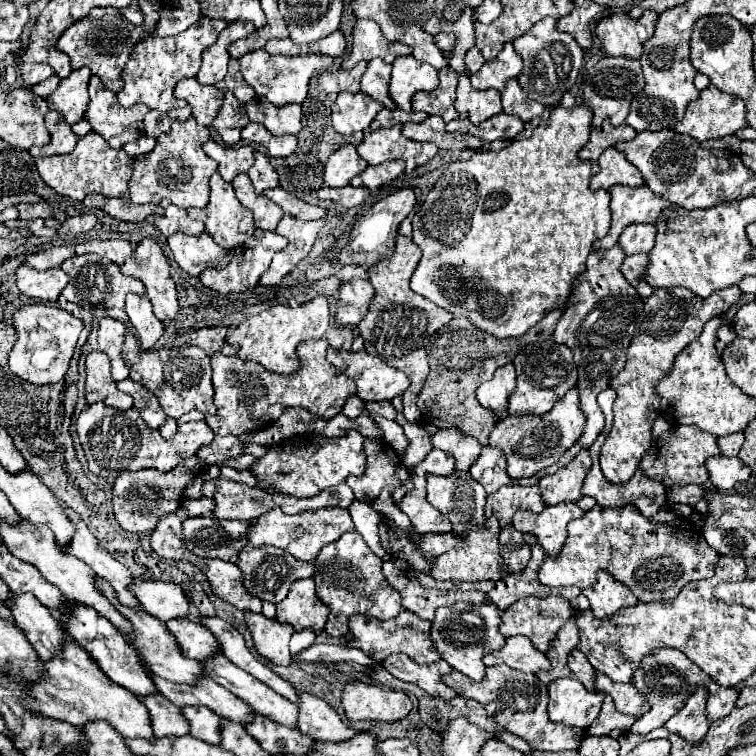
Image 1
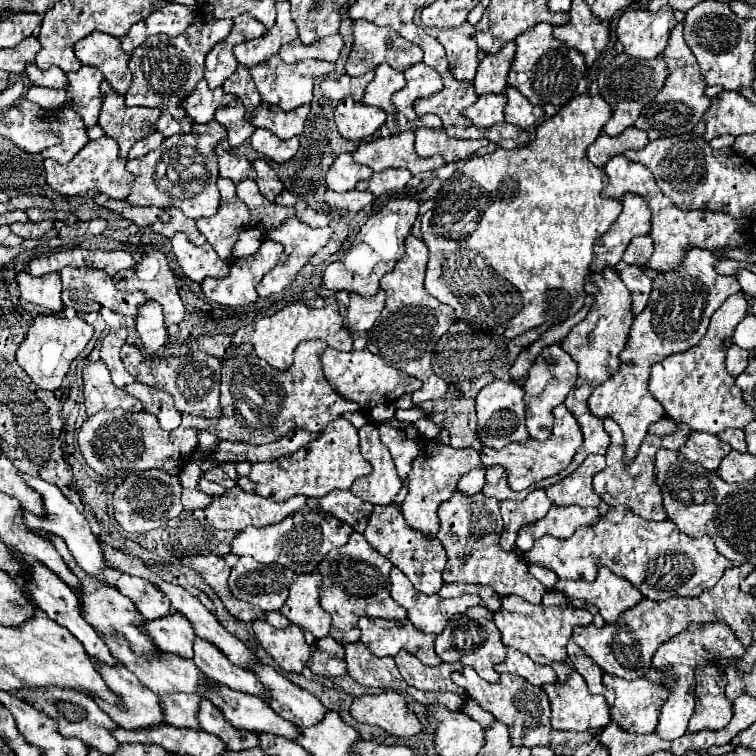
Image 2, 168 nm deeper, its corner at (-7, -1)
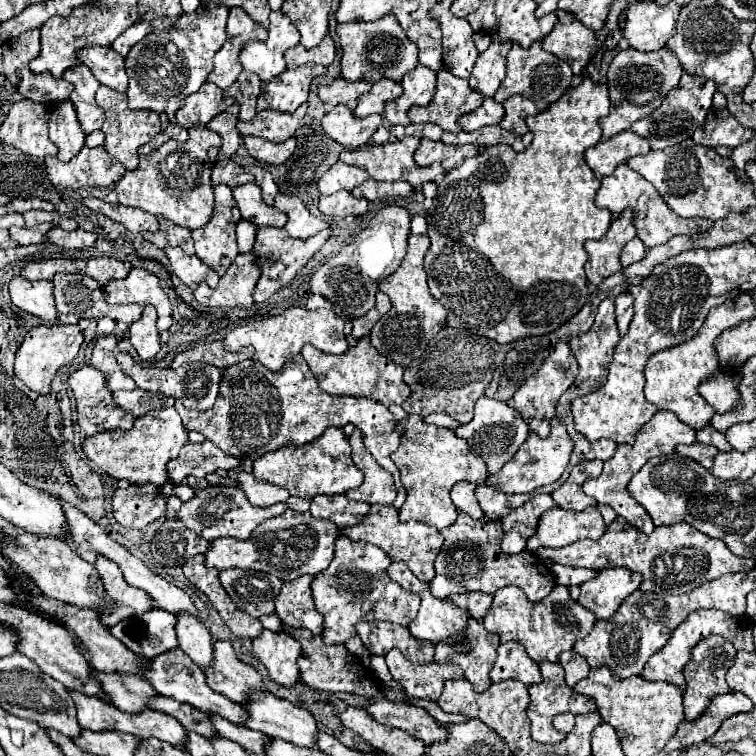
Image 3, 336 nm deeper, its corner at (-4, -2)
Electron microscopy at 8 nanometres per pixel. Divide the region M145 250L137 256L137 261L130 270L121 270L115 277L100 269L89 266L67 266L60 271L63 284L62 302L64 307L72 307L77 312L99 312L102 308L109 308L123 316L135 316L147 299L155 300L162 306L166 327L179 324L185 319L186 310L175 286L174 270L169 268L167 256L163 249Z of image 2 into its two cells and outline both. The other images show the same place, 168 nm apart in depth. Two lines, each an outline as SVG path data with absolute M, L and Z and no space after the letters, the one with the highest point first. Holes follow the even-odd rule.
M159 248L158 250L153 250L153 252L148 252L149 250L151 249L147 249L137 256L137 261L130 270L121 270L115 277L112 277L112 280L118 290L142 291L147 295L148 299L159 302L159 305L162 306L166 327L170 324L179 324L185 319L186 310L177 286L175 286L174 270L169 268L168 259L163 253L163 249Z
M67 266L60 271L63 284L62 302L64 307L72 307L77 312L99 312L102 308L109 308L123 316L135 316L142 304L147 301L147 295L142 291L118 290L110 274L89 266Z

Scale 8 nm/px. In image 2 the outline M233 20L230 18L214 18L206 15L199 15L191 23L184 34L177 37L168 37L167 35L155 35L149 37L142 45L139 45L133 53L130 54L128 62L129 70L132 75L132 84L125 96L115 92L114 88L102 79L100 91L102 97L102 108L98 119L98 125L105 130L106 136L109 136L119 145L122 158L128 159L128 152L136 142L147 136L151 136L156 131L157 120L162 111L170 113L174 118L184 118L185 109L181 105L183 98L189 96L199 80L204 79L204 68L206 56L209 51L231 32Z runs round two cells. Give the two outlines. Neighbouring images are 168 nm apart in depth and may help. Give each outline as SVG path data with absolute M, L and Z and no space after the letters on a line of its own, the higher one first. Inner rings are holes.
M199 15L184 34L177 37L155 35L149 37L130 54L128 62L132 84L124 96L129 107L148 107L170 113L174 118L184 118L183 98L189 96L199 80L204 79L206 56L209 51L231 32L233 20Z
M102 79L100 84L102 97L102 108L98 119L98 125L105 130L106 136L109 136L119 145L122 158L128 159L128 152L136 142L147 136L151 136L156 131L157 120L162 110L148 107L129 107L125 104L124 97L117 94L114 88Z

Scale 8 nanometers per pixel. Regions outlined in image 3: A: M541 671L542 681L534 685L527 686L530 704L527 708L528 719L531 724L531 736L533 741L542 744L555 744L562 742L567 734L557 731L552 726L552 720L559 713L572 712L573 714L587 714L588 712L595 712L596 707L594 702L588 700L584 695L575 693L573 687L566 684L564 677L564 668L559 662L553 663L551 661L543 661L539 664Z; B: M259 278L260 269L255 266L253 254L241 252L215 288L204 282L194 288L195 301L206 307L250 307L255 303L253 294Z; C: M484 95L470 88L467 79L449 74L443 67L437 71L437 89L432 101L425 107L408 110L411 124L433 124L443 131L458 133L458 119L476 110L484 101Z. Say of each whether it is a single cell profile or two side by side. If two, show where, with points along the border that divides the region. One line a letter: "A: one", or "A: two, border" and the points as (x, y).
A: one
B: one
C: one

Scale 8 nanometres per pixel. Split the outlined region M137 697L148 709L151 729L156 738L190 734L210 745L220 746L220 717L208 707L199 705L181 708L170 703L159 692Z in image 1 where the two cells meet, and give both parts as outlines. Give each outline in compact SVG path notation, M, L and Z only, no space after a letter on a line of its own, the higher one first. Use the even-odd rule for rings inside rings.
M159 692L137 697L148 709L151 729L156 738L182 737L190 734L188 721L181 716L180 706L173 705Z
M202 705L184 706L181 708L181 716L188 721L192 737L220 746L220 717L216 713Z

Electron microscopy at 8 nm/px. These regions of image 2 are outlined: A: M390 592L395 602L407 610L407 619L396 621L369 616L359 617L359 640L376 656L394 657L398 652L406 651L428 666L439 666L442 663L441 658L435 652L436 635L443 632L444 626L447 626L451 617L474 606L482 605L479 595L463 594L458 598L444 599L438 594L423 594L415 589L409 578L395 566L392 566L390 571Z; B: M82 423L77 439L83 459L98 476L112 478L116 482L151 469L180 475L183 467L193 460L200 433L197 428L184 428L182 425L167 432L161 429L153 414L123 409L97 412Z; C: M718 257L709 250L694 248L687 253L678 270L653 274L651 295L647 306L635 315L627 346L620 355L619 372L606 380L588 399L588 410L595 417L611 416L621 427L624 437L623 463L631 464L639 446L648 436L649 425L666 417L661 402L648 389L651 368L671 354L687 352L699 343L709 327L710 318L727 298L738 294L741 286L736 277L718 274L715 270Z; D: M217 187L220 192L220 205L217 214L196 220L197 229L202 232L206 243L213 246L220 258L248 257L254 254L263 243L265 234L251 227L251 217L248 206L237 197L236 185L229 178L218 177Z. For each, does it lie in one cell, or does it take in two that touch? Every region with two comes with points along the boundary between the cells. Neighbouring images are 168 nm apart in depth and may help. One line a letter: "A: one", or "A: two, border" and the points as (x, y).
A: two, border (407, 619), (423, 632), (435, 635)
B: one
C: one
D: two, border (251, 227), (247, 228), (234, 242), (231, 251), (233, 257)

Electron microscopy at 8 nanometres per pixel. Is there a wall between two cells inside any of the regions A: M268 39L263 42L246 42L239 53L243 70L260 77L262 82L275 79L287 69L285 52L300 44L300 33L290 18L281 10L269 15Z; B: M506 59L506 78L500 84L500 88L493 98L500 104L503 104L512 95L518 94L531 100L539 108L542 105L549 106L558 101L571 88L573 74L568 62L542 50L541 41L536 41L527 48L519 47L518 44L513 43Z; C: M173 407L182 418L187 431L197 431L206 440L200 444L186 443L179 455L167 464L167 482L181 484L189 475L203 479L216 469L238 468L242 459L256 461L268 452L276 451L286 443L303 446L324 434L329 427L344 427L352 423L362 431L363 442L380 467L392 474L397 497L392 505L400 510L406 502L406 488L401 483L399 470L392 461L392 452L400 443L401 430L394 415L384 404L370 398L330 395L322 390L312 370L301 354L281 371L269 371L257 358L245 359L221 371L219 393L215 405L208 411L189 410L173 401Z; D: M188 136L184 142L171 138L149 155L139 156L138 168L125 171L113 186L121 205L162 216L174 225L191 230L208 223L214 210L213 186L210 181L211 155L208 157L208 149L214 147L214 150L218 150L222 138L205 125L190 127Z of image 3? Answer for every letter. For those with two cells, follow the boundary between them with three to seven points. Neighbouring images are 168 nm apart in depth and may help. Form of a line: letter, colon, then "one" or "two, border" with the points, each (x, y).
A: one
B: one
C: two, border (206, 440), (209, 440), (225, 454), (230, 454), (240, 460)
D: one

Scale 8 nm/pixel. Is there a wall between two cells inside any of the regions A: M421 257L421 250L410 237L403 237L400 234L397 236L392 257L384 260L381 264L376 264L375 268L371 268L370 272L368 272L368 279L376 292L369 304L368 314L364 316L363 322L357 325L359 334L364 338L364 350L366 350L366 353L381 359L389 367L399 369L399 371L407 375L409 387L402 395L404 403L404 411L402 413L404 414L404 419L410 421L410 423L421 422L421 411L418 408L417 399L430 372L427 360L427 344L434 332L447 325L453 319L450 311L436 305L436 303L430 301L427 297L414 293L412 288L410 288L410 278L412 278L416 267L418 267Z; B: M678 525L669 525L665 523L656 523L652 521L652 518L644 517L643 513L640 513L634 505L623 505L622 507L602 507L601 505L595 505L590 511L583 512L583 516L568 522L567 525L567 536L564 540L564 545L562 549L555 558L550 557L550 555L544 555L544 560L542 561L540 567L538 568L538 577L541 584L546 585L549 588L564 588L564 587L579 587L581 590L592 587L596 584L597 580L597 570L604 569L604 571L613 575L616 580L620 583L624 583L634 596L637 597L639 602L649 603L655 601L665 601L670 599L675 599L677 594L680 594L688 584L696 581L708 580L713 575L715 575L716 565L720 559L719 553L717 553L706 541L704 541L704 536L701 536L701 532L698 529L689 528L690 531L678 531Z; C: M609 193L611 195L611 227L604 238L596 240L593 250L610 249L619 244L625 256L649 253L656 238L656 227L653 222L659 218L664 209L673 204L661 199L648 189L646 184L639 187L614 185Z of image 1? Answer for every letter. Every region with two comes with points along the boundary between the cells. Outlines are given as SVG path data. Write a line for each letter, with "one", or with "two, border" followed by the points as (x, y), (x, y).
A: one
B: one
C: two, border (652, 224), (650, 222), (630, 224), (619, 235), (618, 243)

